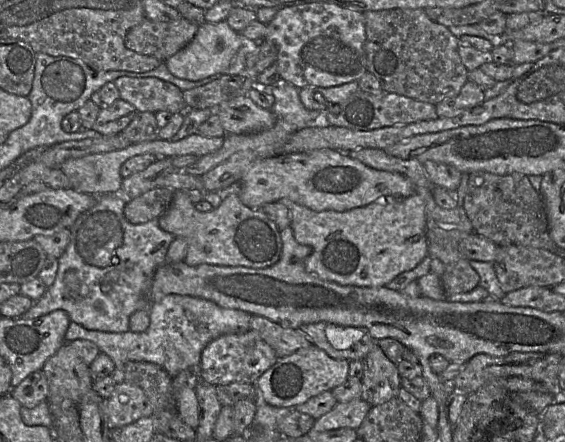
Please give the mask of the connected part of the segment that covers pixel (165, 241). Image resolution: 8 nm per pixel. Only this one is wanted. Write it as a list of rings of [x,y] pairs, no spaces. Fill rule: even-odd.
[[[104,194],[97,203],[81,214],[70,227],[71,237],[65,253],[58,259],[58,271],[53,284],[45,294],[21,317],[35,319],[53,311],[65,311],[71,321],[90,330],[127,332],[131,315],[138,310],[148,310],[151,301],[147,291],[156,270],[167,262],[167,252],[175,235],[164,231],[158,219],[133,224],[124,215],[127,199],[122,194]],[[72,272],[78,279],[76,290],[65,284],[65,276]]]

